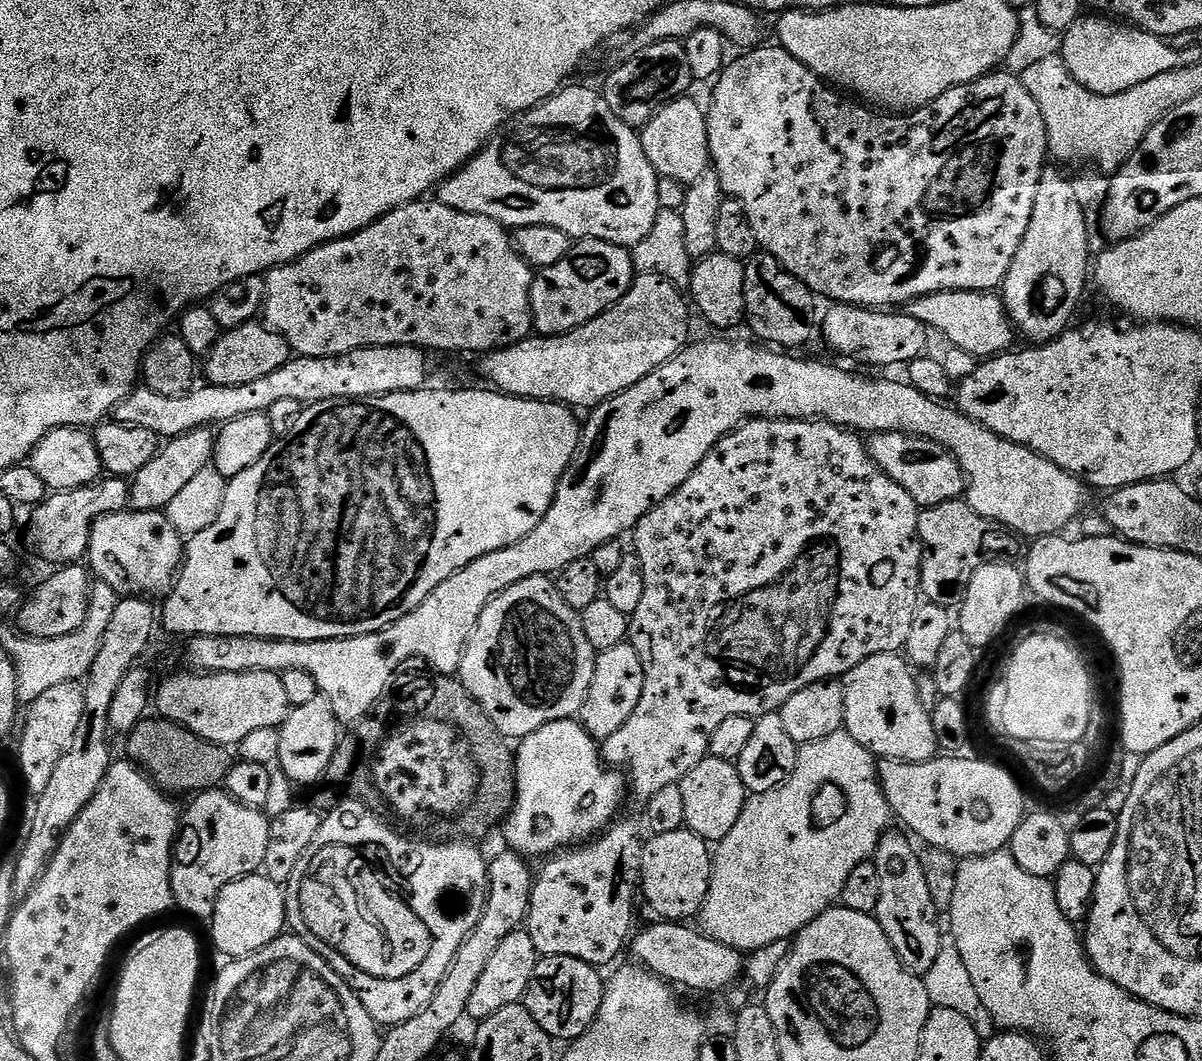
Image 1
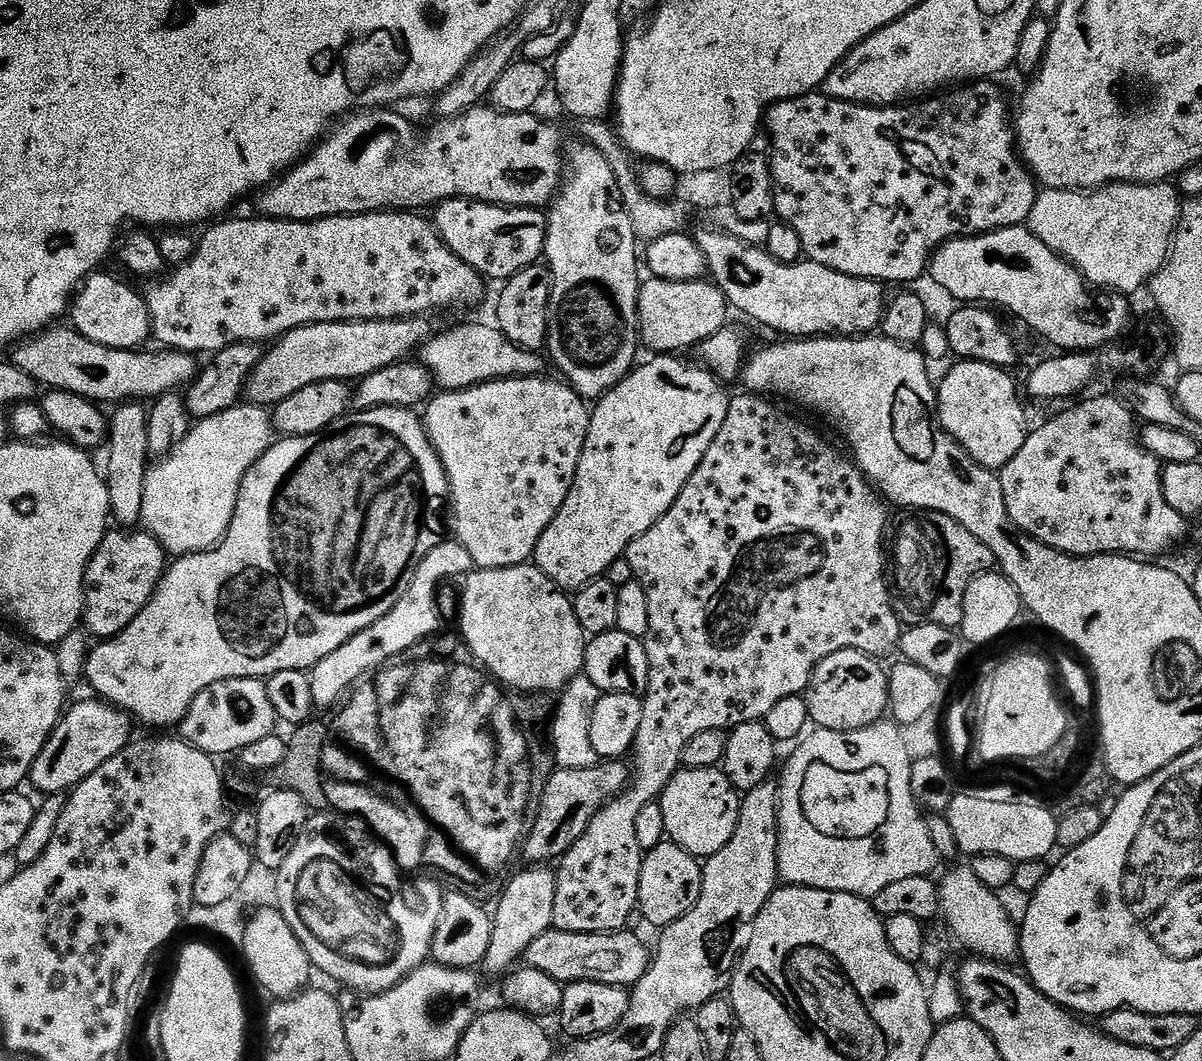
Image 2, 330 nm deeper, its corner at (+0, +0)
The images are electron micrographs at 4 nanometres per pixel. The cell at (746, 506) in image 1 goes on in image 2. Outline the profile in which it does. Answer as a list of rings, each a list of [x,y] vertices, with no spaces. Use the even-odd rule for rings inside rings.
[[[733,395],[729,399],[726,422],[722,422],[718,438],[710,442],[710,450],[706,450],[698,470],[694,470],[670,510],[666,510],[666,514],[662,514],[662,518],[658,518],[658,522],[654,522],[654,526],[650,526],[646,534],[634,538],[628,547],[626,558],[630,562],[632,575],[642,586],[642,590],[646,590],[646,598],[650,598],[650,630],[642,637],[646,658],[650,662],[648,690],[643,697],[638,734],[632,743],[628,787],[608,801],[598,814],[594,814],[582,838],[578,838],[578,842],[574,842],[574,846],[570,846],[570,850],[566,850],[566,854],[555,865],[552,928],[557,932],[619,932],[629,927],[628,919],[632,912],[634,916],[638,908],[640,875],[644,861],[644,851],[638,846],[638,830],[634,827],[638,823],[638,814],[642,811],[642,806],[653,803],[664,793],[666,786],[672,781],[672,775],[680,771],[680,755],[686,742],[690,742],[694,734],[719,728],[731,730],[739,724],[763,721],[764,716],[770,714],[770,709],[782,702],[782,698],[801,695],[812,681],[812,672],[818,662],[822,662],[822,658],[830,658],[830,654],[838,654],[838,650],[855,650],[873,658],[884,658],[887,652],[895,653],[900,643],[902,623],[896,617],[896,608],[892,605],[893,593],[890,591],[889,581],[888,584],[884,581],[884,527],[888,524],[888,516],[884,513],[885,505],[881,497],[855,463],[847,455],[844,457],[834,445],[827,444],[814,429],[799,424],[794,417],[775,408],[771,404],[773,401],[763,395],[743,395]]]

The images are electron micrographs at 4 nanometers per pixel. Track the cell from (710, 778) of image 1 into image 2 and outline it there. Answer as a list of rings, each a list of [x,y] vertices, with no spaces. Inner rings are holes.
[[[681,767],[658,797],[662,818],[666,818],[667,839],[697,858],[718,854],[718,850],[730,842],[738,826],[741,799],[741,793],[737,792],[730,778],[719,767]]]

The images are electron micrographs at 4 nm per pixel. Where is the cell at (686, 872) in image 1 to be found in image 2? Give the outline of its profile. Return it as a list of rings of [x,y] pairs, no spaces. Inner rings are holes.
[[[671,842],[654,846],[644,853],[642,862],[639,915],[644,915],[656,930],[667,928],[668,925],[678,922],[678,918],[682,918],[682,914],[686,914],[698,902],[703,881],[704,869],[697,857]]]

